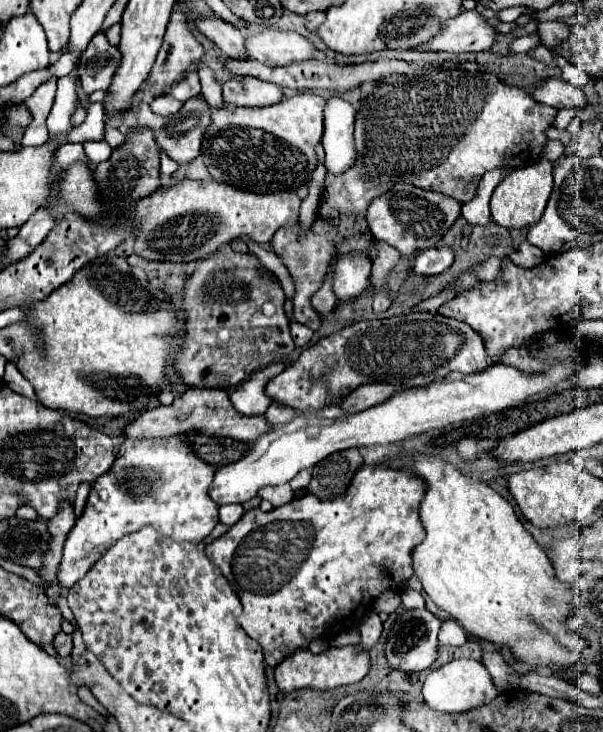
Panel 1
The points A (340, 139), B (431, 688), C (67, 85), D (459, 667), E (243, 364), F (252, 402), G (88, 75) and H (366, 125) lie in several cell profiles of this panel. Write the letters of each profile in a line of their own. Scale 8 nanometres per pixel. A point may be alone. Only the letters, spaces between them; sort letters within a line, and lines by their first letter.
A
B D
C
E
F
G
H

